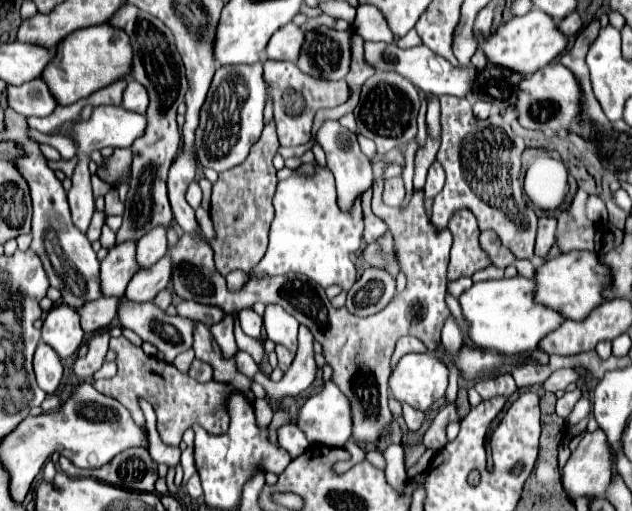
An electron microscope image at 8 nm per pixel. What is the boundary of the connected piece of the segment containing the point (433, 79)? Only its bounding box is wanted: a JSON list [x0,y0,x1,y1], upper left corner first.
[364,41,476,97]

